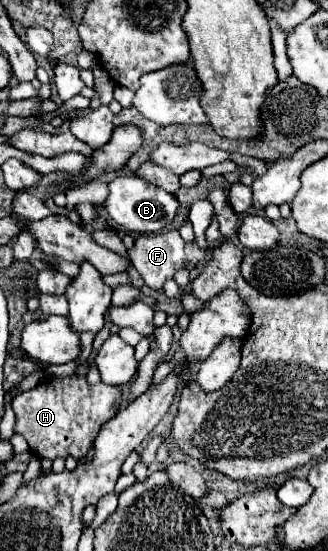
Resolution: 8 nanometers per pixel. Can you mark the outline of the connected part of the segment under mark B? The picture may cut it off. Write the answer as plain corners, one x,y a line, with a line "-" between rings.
118,176
110,182
110,194
106,198
106,210
110,214
110,218
126,228
128,232
136,232
136,234
152,234
152,232
160,232
166,226
170,226
170,222
176,216
178,210
178,200
174,194
156,188
154,184
150,184
148,180
142,180
138,176

